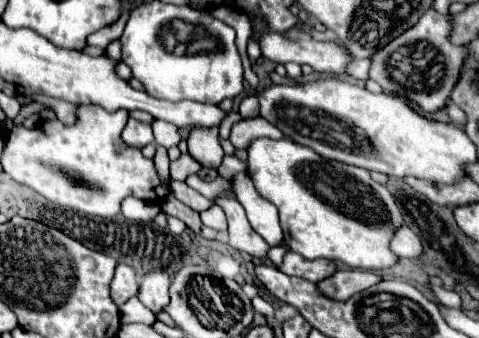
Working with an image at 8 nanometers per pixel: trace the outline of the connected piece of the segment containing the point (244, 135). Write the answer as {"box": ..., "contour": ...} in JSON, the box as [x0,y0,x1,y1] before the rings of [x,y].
{"box":[231,116,285,148],"contour":[[[259,116],[257,118],[251,118],[251,120],[241,120],[231,130],[231,142],[233,142],[235,148],[247,148],[251,144],[251,140],[255,140],[259,136],[285,138],[279,128],[271,126],[267,120],[263,120]]]}

